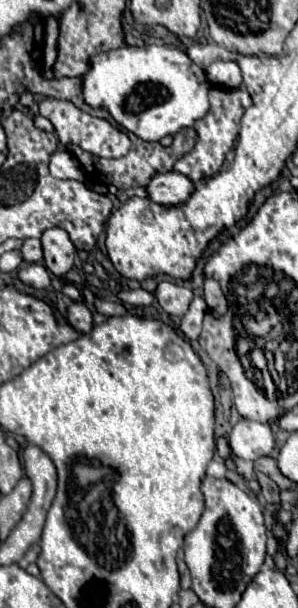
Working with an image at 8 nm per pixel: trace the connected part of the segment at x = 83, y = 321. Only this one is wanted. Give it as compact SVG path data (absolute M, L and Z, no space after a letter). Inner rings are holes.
M74 302L68 306L68 322L78 332L88 334L92 330L92 312L82 302Z

